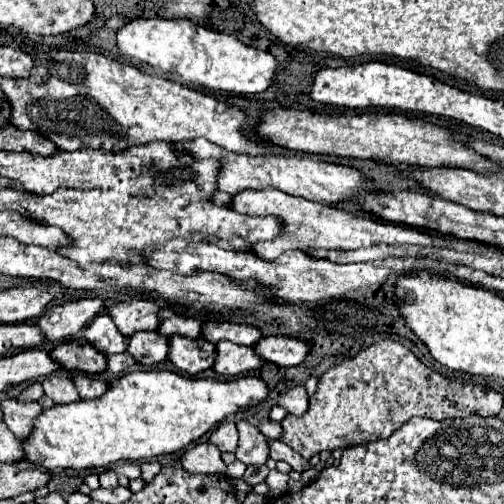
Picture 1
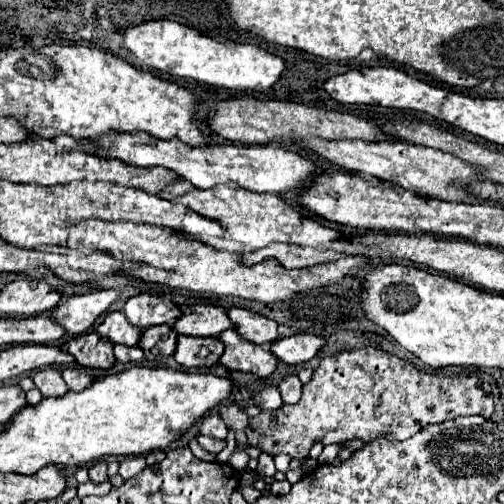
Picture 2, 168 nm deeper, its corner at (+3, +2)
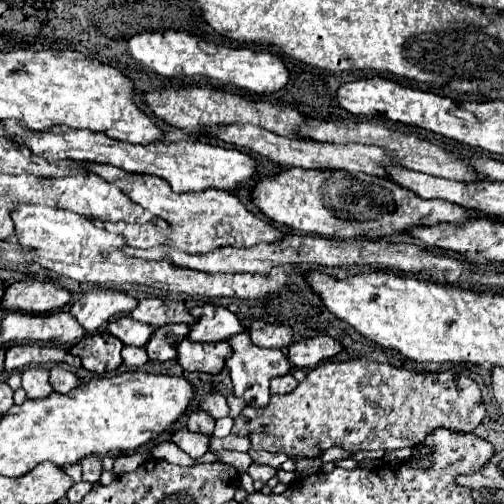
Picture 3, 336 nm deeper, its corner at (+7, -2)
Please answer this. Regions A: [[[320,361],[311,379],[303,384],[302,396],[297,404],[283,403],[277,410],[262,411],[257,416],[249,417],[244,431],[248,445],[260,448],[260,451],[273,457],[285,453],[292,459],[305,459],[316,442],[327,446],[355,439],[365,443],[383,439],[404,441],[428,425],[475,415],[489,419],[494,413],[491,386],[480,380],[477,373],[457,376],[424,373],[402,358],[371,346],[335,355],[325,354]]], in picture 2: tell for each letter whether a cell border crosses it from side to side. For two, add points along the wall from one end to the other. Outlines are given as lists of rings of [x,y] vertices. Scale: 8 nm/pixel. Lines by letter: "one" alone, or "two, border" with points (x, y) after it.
A: one

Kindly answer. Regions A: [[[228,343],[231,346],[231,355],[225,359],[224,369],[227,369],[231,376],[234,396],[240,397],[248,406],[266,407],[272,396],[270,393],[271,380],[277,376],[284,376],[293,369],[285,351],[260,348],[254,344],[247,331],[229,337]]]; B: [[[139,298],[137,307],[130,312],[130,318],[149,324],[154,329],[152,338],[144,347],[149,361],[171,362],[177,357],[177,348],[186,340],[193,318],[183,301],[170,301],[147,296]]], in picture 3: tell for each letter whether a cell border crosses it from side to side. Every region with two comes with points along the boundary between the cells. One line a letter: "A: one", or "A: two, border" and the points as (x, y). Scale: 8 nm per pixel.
A: one
B: two, border (189, 325), (182, 322), (174, 322), (154, 329)

